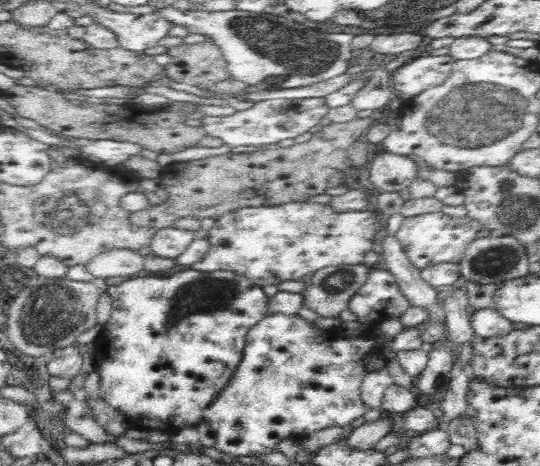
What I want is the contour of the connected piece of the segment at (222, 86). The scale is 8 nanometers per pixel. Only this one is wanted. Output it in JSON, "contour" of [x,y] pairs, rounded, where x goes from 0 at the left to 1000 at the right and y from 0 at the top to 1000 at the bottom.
{"contour":[[[381,79],[381,88],[372,92],[356,97],[339,92],[330,99],[315,101],[309,114],[315,120],[315,133],[302,144],[302,157],[320,176],[365,185],[369,191],[407,202],[433,202],[463,185],[457,182],[457,178],[450,178],[450,174],[439,174],[435,165],[424,161],[424,152],[420,152],[420,139],[424,139],[424,135],[417,131],[413,109],[385,79]]]}

